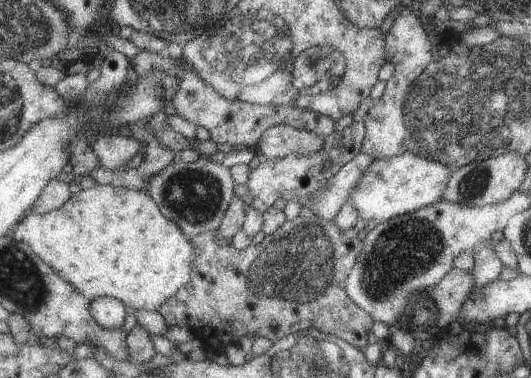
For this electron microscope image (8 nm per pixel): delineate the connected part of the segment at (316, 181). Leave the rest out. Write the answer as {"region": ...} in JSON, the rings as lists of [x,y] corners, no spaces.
{"region":[[[364,120],[356,121],[352,122],[349,127],[328,135],[322,150],[313,155],[290,153],[285,157],[275,159],[259,156],[257,167],[249,171],[245,182],[253,197],[250,206],[265,213],[280,198],[285,198],[287,202],[293,202],[296,198],[301,208],[308,207],[313,197],[316,197],[330,184],[330,180],[342,170],[342,167],[363,152],[366,133],[367,128]]]}

